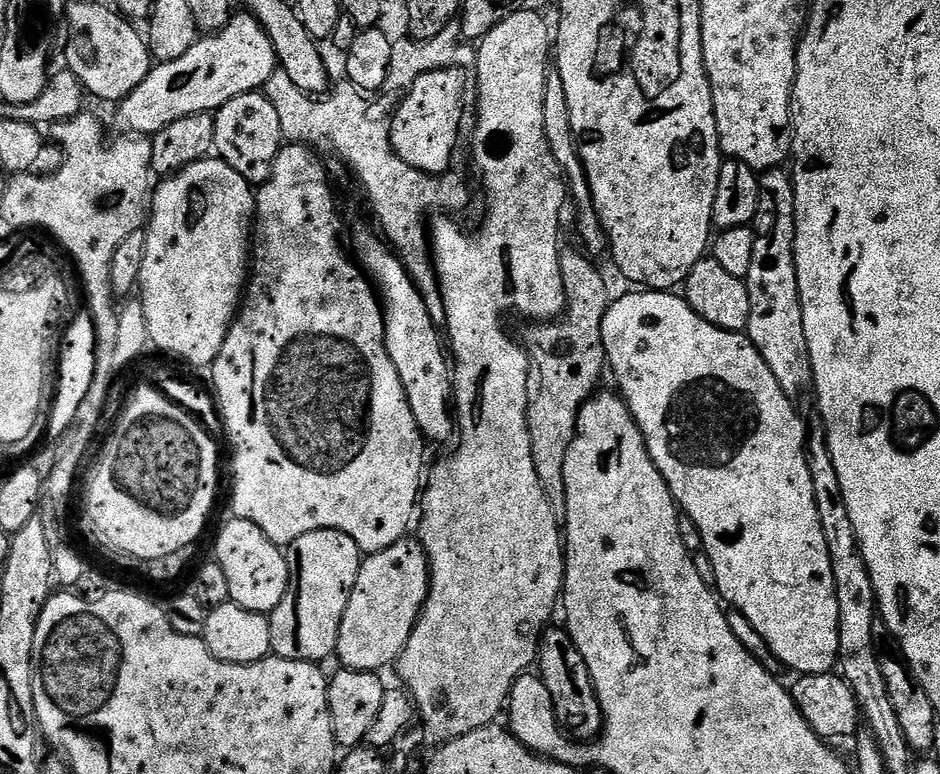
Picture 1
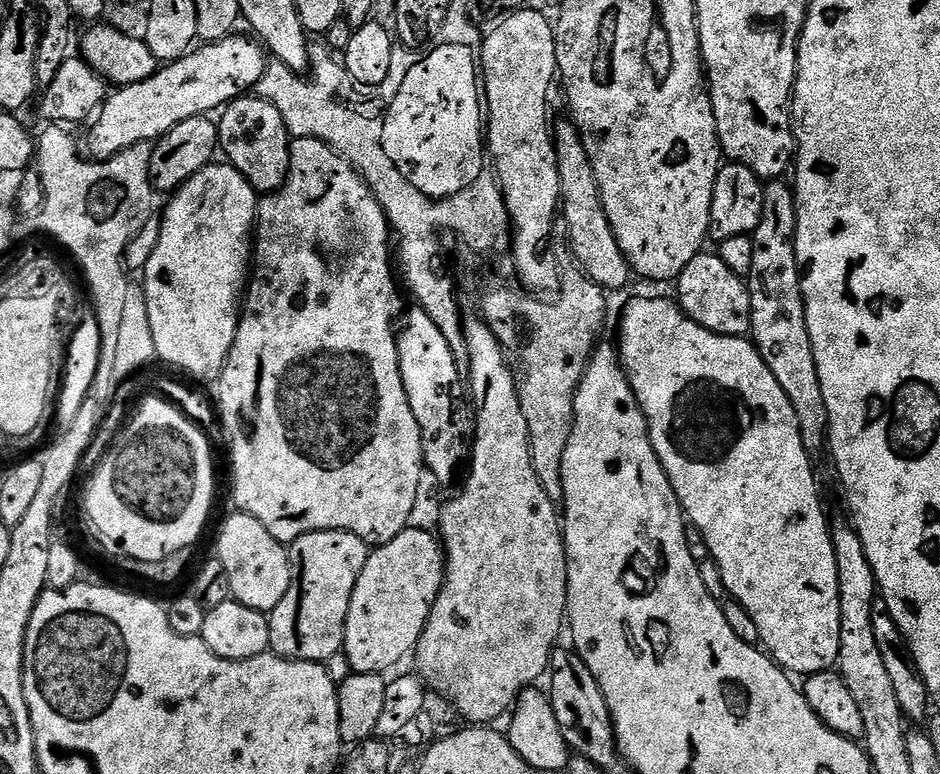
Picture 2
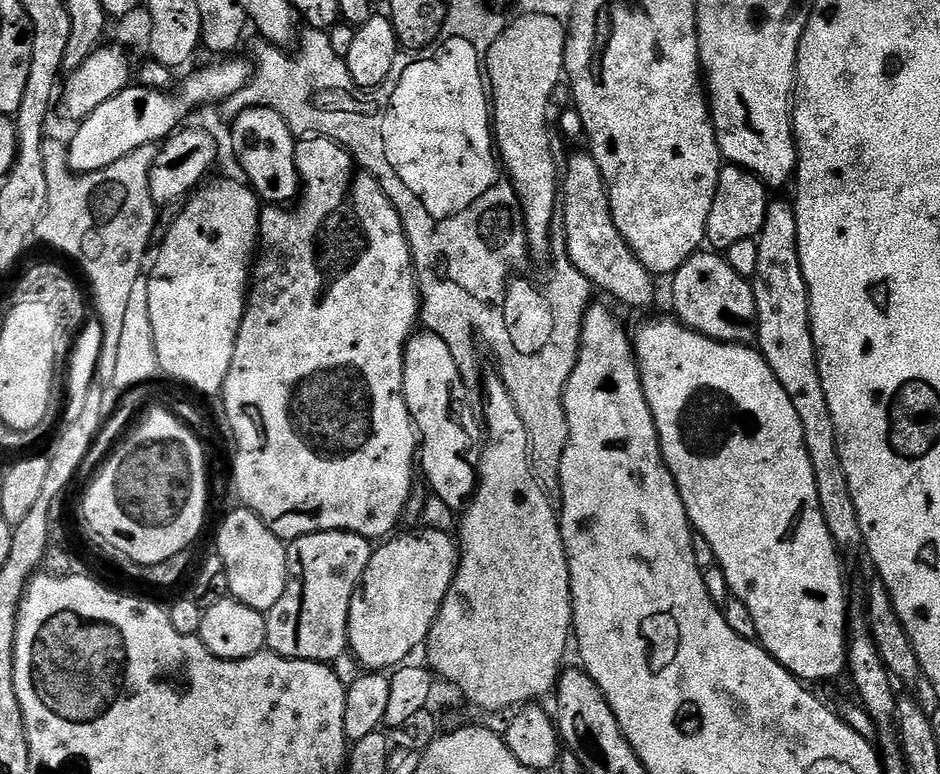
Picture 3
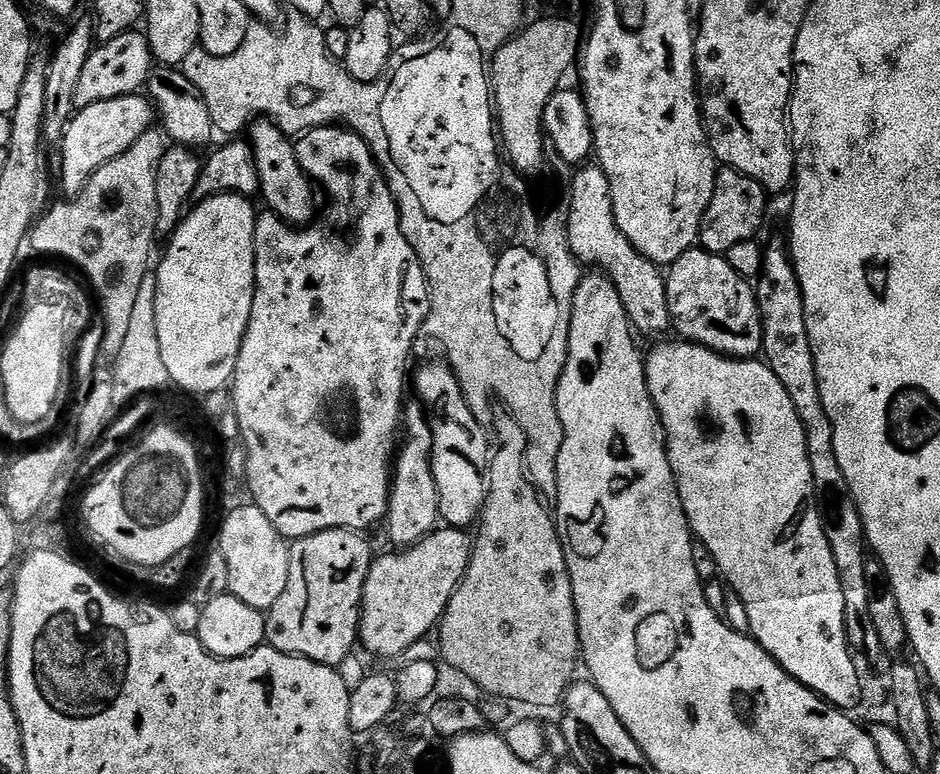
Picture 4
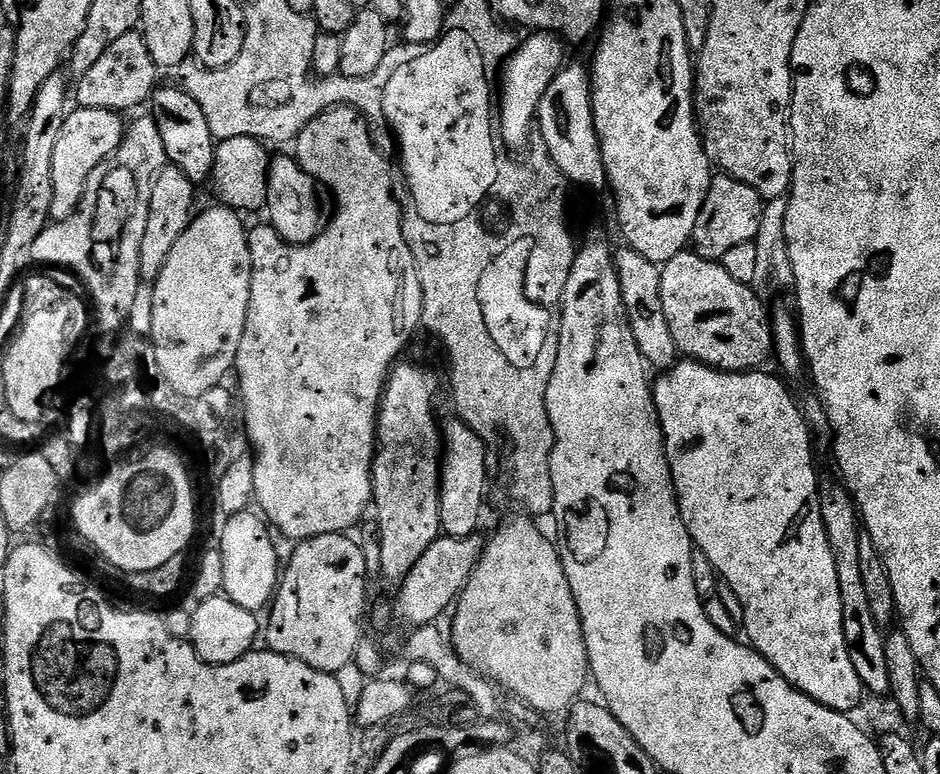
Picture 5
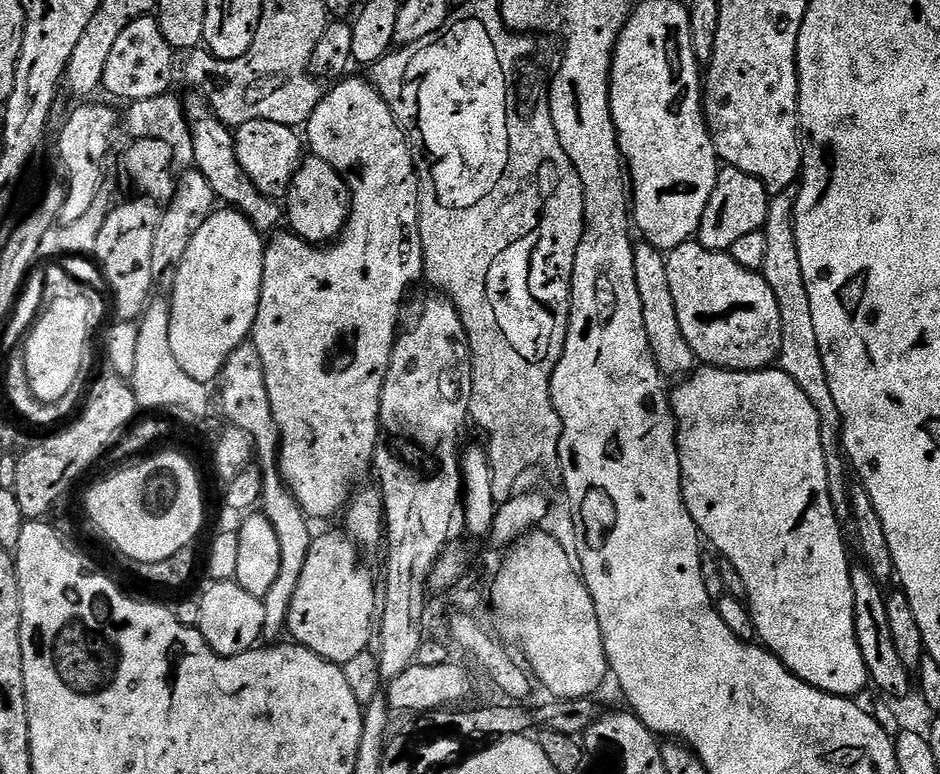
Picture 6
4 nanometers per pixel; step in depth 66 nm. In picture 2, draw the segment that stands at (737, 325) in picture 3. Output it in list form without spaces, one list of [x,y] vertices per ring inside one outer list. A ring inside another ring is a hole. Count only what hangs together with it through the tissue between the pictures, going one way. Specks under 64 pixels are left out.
[[[701,254],[682,270],[674,287],[680,297],[678,303],[682,311],[698,326],[723,336],[747,337],[752,331],[752,311],[750,310],[750,294],[747,283],[718,254]]]

